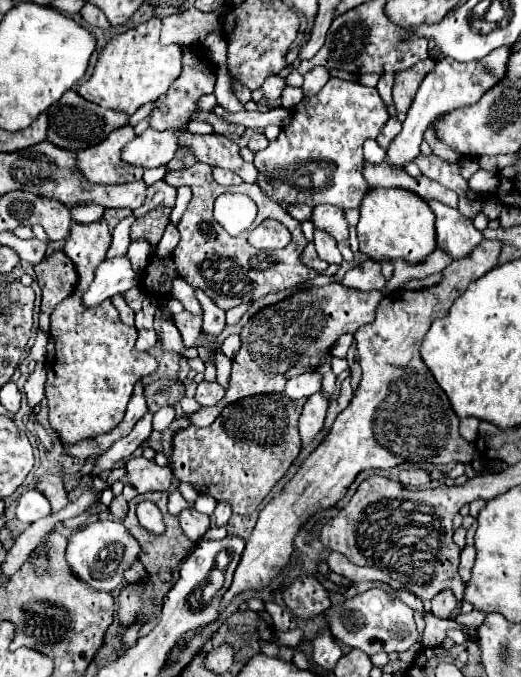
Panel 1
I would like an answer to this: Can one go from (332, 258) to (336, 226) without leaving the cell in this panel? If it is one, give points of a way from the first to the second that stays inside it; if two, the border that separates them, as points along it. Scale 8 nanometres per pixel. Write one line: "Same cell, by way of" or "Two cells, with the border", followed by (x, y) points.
Two cells, with the border (315, 228), (324, 230), (325, 232), (331, 234), (333, 238), (335, 238), (338, 244), (338, 249), (341, 251), (341, 256), (343, 257), (343, 260)

